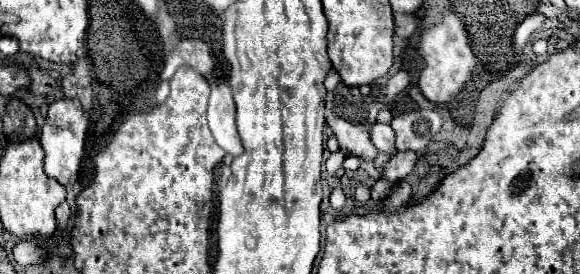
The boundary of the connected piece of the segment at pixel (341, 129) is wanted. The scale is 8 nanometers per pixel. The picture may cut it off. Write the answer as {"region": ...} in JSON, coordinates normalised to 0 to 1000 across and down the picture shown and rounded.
{"region":[[[584,307],[574,336],[564,343],[564,372],[560,372],[560,438],[567,453],[567,467],[574,474],[574,489],[584,511],[584,540],[595,569],[622,569],[629,584],[647,584],[650,577],[650,540],[640,518],[640,460],[647,453],[647,423],[657,401],[657,380],[640,380],[629,372],[612,321]]]}

